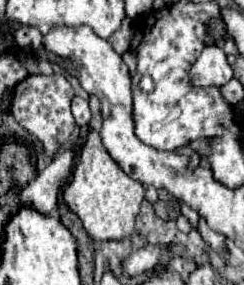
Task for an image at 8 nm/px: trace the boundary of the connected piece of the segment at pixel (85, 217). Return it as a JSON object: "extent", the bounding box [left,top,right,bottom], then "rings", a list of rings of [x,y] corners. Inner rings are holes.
{"extent":[64,96,144,240],"rings":[[[90,96],[90,130],[86,136],[86,142],[80,148],[78,162],[72,170],[72,176],[68,184],[64,186],[64,202],[66,206],[82,220],[84,230],[94,240],[124,240],[130,238],[134,232],[134,218],[140,210],[140,204],[144,200],[144,188],[140,182],[132,180],[104,150],[104,144],[100,142],[100,100],[96,96]]]}

